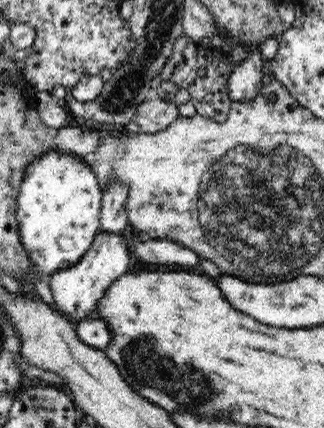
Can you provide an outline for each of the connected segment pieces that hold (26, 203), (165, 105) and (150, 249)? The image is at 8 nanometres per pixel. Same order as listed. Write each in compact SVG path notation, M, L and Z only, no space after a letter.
M48 150L40 159L33 160L25 172L17 196L16 218L23 250L35 265L36 272L45 278L69 267L74 267L89 251L100 229L100 210L103 192L90 165L70 153Z
M152 94L140 103L132 120L140 126L142 132L154 133L168 128L179 116L175 102L162 100L156 94Z
M150 239L137 246L131 246L136 258L149 265L187 265L200 266L202 261L190 248L184 248L172 240Z

